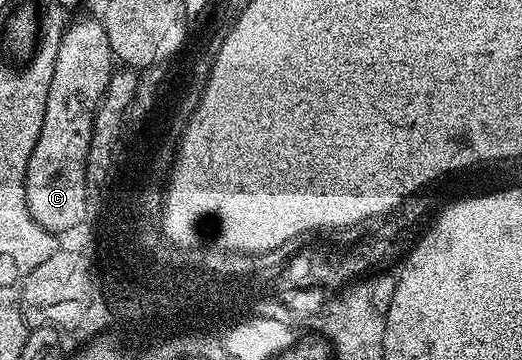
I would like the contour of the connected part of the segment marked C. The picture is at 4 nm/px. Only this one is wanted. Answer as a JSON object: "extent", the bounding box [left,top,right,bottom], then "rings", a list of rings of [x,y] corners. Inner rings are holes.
{"extent":[26,17,116,236],"rings":[[[101,17],[78,18],[67,25],[60,40],[60,52],[56,52],[56,68],[52,71],[52,85],[48,88],[48,104],[44,110],[44,124],[26,165],[26,207],[30,218],[57,236],[86,222],[86,165],[92,144],[94,113],[102,103],[104,92],[110,83],[110,76],[116,69],[116,59],[108,44],[108,32]]]}

